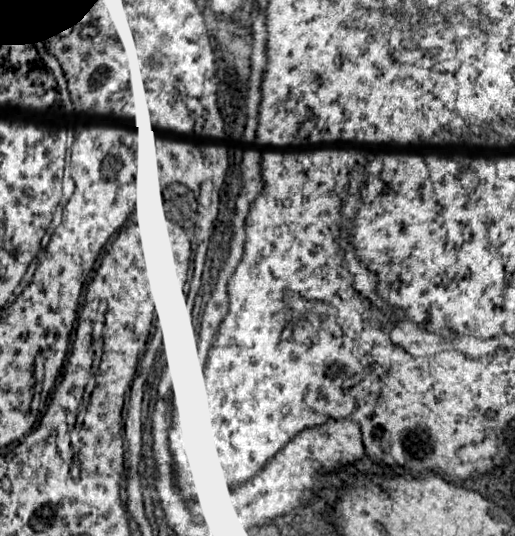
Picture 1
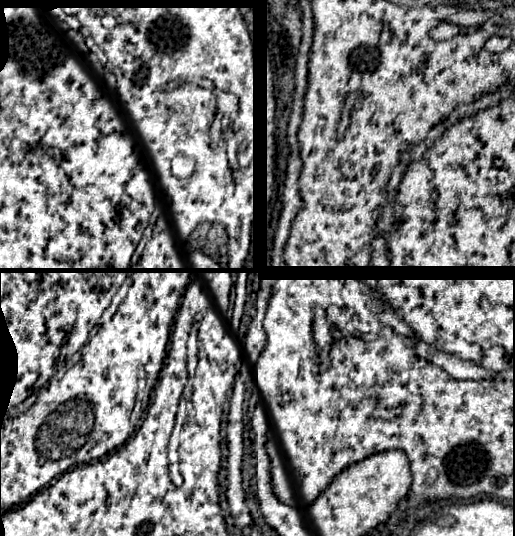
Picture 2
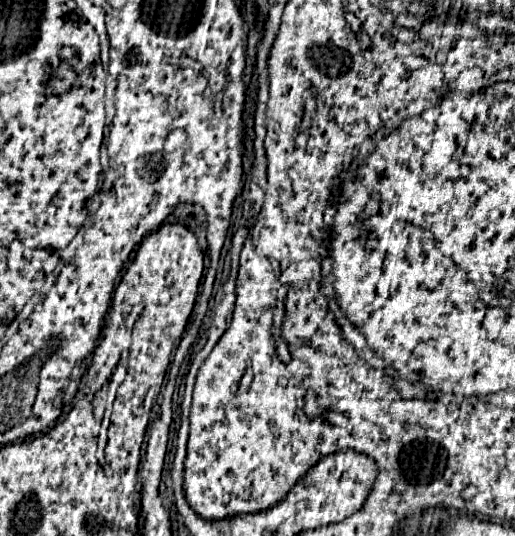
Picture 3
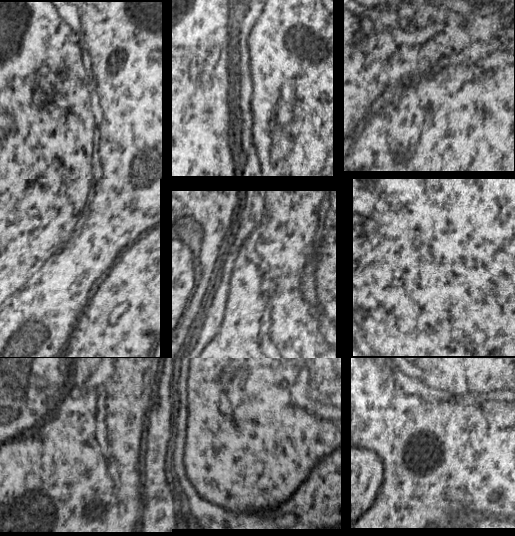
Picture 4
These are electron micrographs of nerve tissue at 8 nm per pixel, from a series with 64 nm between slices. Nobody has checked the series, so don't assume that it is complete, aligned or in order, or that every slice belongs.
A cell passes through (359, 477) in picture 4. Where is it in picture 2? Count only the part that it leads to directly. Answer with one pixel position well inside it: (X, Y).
(363, 497)

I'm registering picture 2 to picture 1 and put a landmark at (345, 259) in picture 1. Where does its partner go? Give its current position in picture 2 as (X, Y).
(385, 288)

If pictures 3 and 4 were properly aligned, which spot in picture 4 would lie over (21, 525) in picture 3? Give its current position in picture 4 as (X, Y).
(28, 524)

